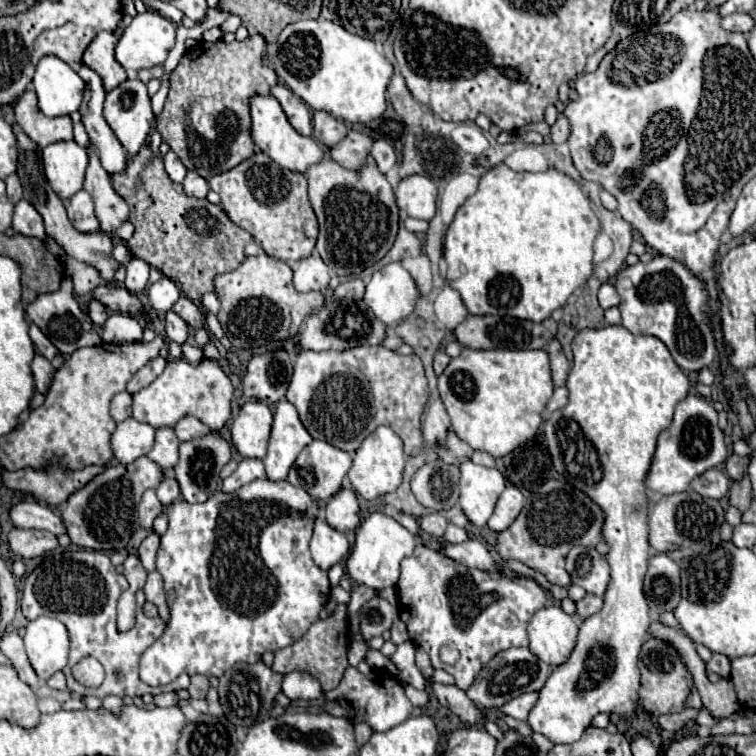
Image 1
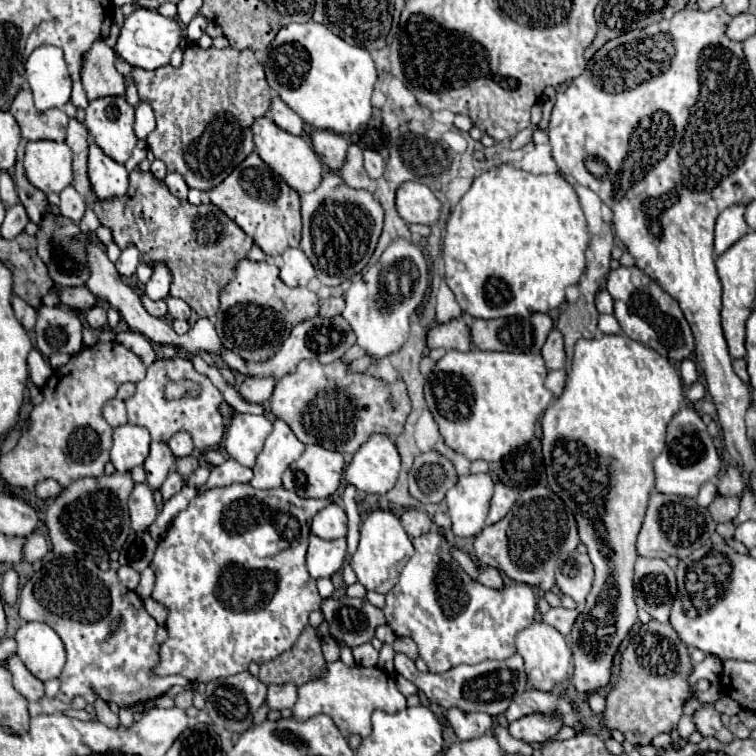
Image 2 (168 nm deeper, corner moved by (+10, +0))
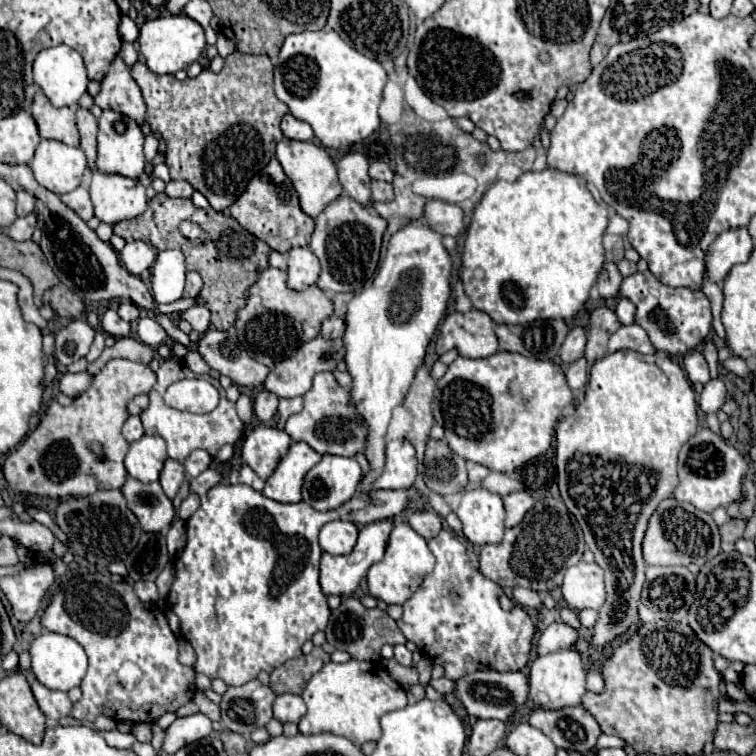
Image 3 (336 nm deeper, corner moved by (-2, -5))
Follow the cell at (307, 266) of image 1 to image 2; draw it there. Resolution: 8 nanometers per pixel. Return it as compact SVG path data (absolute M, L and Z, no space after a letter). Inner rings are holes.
M286 249L282 253L284 265L280 269L280 279L288 287L298 287L298 285L308 285L310 279L316 277L316 271L308 257L304 257L302 249Z

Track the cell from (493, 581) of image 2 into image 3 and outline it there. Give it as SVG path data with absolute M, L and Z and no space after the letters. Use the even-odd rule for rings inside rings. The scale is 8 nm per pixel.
M516 588L516 590L512 592L512 596L514 596L516 604L524 606L526 610L540 610L540 608L544 606L540 594L534 592L534 590L530 590L530 588Z

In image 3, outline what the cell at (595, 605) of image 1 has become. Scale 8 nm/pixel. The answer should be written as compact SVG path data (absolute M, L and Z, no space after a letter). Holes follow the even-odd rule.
M552 622L544 632L542 636L538 638L538 646L536 646L536 654L538 656L544 656L544 654L550 654L550 652L560 652L564 648L570 648L574 646L574 642L578 640L578 632L566 624L558 624L558 622Z

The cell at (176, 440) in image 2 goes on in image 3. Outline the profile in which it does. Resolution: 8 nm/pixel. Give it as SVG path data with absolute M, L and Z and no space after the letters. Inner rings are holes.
M196 450L192 452L186 462L184 462L184 468L186 468L186 474L188 478L196 478L200 472L204 472L206 468L210 468L210 462L212 462L212 456L206 452L206 450Z

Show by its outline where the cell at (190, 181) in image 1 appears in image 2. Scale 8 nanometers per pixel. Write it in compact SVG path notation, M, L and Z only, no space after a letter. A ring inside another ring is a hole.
M168 173L164 181L166 181L172 195L176 195L178 199L188 197L188 185L186 185L186 181L184 181L184 177L180 173Z

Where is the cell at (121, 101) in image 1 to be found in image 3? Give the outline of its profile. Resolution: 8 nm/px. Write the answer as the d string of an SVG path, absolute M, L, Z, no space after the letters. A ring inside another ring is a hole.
M104 110L98 118L98 158L96 170L102 174L120 174L126 178L138 178L144 172L144 134L132 118L114 110Z

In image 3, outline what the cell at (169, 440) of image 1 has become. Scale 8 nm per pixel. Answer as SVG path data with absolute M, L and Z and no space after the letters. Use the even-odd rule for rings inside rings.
M166 460L164 468L162 468L162 474L160 474L160 484L166 492L166 496L170 500L174 500L174 496L178 494L178 488L180 484L186 480L186 470L180 462L172 462L172 460Z

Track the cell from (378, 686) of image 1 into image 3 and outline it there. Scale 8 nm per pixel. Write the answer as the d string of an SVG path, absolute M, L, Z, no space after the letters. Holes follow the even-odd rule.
M348 660L344 664L328 662L318 674L308 680L302 698L306 702L308 712L298 722L300 734L330 732L348 738L356 746L362 746L364 742L376 742L382 734L380 716L404 708L408 704L402 686L392 680L380 664L358 660Z

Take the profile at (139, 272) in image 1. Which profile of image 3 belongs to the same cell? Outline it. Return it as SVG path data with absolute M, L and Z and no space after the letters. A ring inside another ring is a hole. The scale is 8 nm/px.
M140 240L128 242L128 244L118 252L118 256L120 256L120 260L124 262L126 270L128 270L130 274L136 274L136 276L142 274L144 270L148 270L148 268L154 264L156 254L158 254L158 250L156 250L154 246L150 246L150 244L146 244L146 242L140 242Z

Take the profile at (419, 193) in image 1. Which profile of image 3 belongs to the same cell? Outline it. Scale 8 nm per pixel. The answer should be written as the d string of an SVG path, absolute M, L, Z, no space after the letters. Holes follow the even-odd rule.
M430 200L426 204L426 222L442 236L458 236L464 230L464 212L458 204Z

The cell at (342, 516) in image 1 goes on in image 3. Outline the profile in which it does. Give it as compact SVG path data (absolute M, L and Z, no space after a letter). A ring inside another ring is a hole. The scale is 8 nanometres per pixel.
M328 522L320 530L320 548L328 554L350 554L358 538L358 528L352 522Z

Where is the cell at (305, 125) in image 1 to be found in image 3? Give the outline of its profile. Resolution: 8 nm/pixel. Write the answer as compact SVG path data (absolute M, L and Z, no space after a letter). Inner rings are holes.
M286 114L286 116L282 118L280 128L282 128L282 134L284 134L286 138L290 138L290 140L312 140L312 138L314 138L312 128L310 128L306 122L296 120L292 114Z

